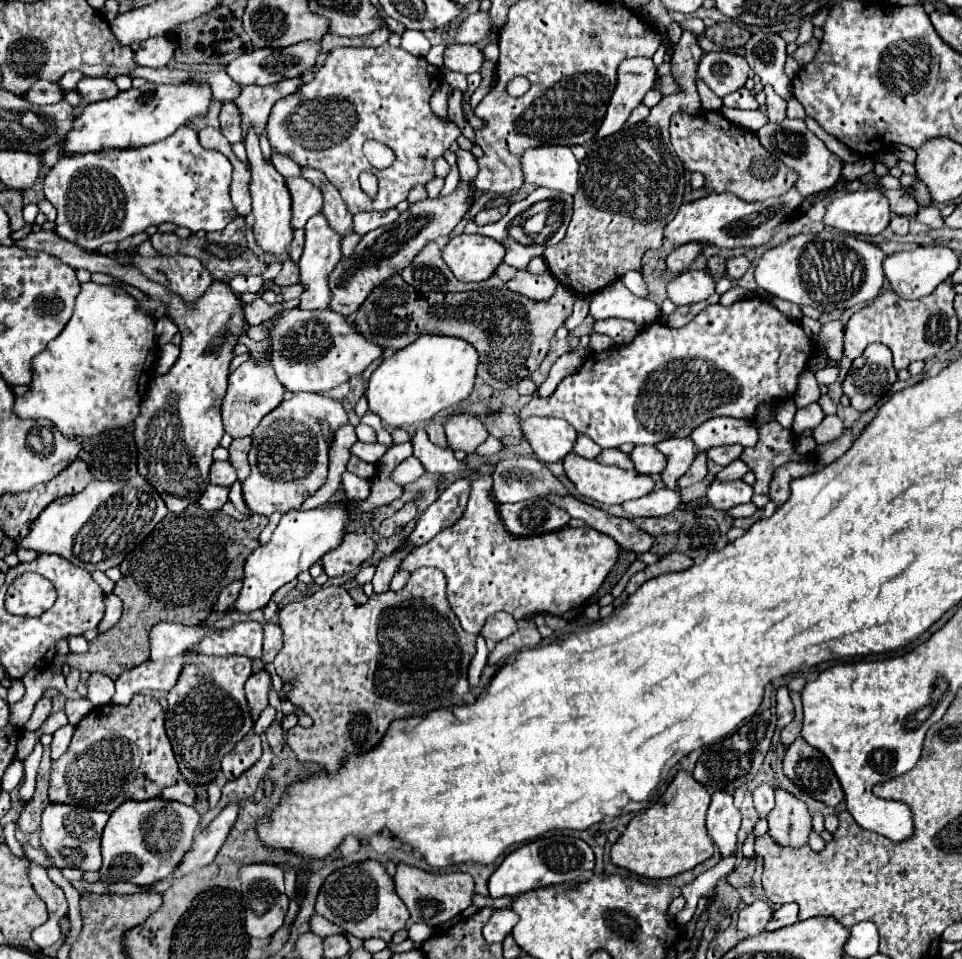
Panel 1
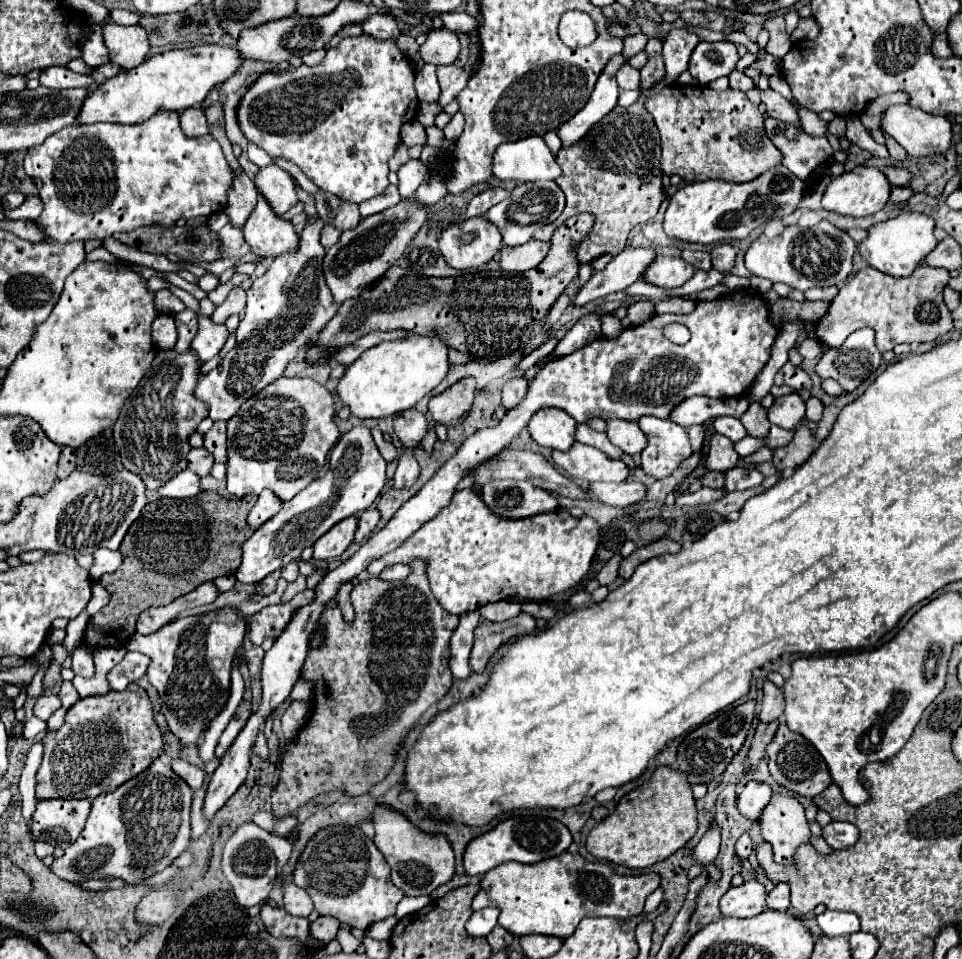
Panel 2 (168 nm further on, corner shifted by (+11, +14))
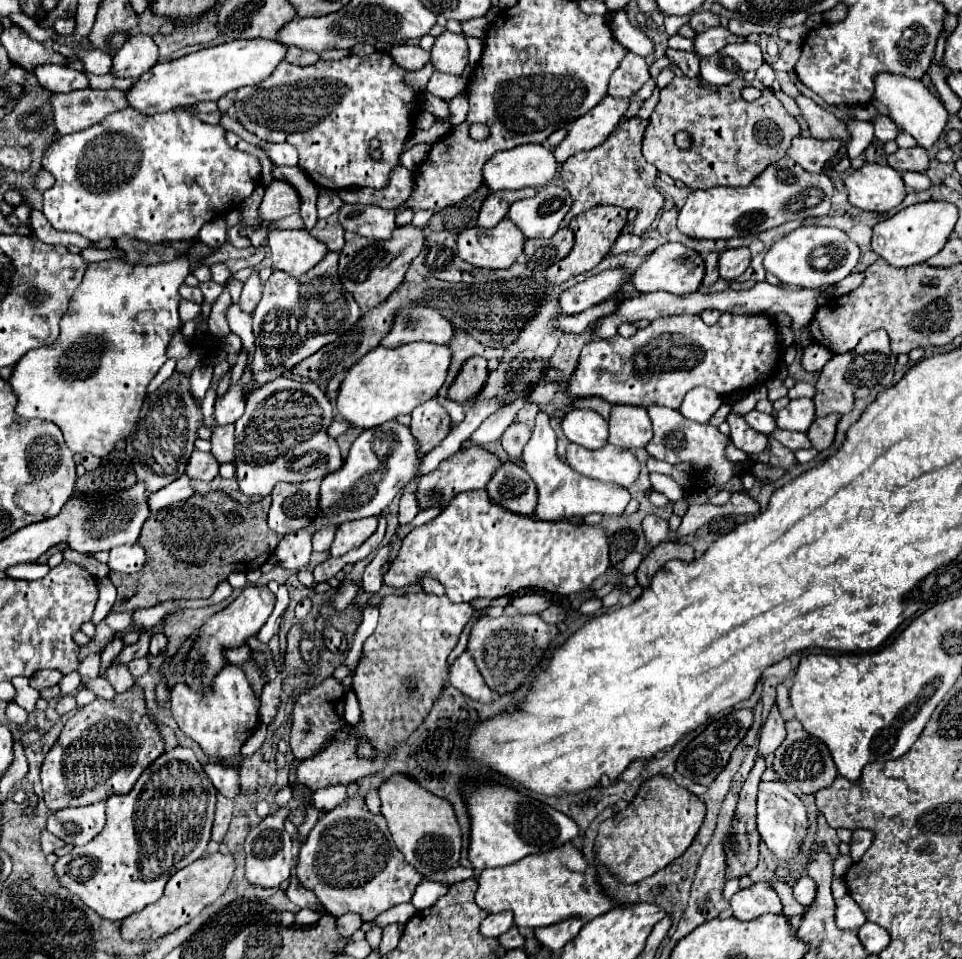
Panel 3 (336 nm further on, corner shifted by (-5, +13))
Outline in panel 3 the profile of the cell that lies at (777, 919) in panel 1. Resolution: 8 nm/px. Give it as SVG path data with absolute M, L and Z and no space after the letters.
M802 876L796 884L794 884L794 898L802 904L802 906L810 906L816 898L816 882L812 882L810 876Z

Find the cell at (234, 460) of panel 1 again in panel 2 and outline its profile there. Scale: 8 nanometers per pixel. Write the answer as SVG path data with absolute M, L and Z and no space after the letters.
M216 421L212 429L204 435L204 447L214 455L216 463L228 461L228 447L226 447L226 423Z

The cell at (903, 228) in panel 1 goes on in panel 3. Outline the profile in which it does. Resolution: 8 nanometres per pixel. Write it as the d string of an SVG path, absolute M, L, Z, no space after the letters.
M902 172L902 180L912 190L926 190L932 184L924 172Z

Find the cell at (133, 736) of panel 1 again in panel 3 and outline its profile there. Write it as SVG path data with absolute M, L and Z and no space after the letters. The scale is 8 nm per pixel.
M132 686L114 700L96 698L66 722L58 742L42 764L42 788L46 806L56 812L70 806L102 802L112 794L128 794L140 774L164 752L164 740L148 718L144 690Z

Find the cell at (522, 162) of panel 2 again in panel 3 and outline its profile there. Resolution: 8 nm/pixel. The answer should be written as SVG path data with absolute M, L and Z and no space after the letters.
M542 144L516 146L516 150L504 150L500 154L494 154L484 164L484 186L490 192L498 192L498 190L520 190L524 186L540 188L540 186L548 184L554 178L556 168L558 168L558 162L556 162L552 150L548 150L546 146L542 146Z

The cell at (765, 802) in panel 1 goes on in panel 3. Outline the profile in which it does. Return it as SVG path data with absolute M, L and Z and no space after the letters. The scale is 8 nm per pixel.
M774 780L774 782L760 782L758 796L756 796L756 830L760 840L768 846L768 850L780 860L788 862L800 854L800 844L808 834L808 816L804 802L788 788L788 784Z

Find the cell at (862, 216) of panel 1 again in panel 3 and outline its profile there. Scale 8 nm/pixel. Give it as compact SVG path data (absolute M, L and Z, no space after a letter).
M866 162L862 168L846 176L844 186L850 204L870 212L888 212L906 196L900 172L892 170L888 164Z

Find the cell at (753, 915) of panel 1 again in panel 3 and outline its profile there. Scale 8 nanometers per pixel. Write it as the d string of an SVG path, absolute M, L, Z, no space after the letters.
M764 882L752 884L746 890L738 890L730 898L734 918L754 920L762 914L782 914L782 902L778 894Z

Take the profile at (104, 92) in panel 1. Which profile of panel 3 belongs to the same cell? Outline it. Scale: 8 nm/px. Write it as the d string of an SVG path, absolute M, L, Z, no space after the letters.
M38 66L34 70L34 76L42 88L48 88L54 94L88 88L88 78L68 66Z

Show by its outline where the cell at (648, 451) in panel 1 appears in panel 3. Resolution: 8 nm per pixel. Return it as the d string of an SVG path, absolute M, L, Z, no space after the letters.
M612 406L608 442L620 448L642 448L652 438L648 412L636 406Z

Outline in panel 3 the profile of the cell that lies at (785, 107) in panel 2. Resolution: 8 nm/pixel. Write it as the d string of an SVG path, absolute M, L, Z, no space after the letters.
M796 96L796 102L802 110L802 118L808 122L808 128L810 128L810 134L814 138L820 138L820 140L828 140L828 138L838 138L842 142L850 142L850 132L846 128L844 122L840 122L830 110L818 106L812 98L806 98L806 96Z

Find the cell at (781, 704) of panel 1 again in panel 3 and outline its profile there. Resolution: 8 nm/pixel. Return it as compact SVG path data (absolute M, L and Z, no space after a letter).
M774 706L766 724L762 726L762 734L760 734L760 744L758 744L758 756L762 758L772 758L774 750L784 742L786 738L786 730L784 730L784 720L778 712L778 708Z

